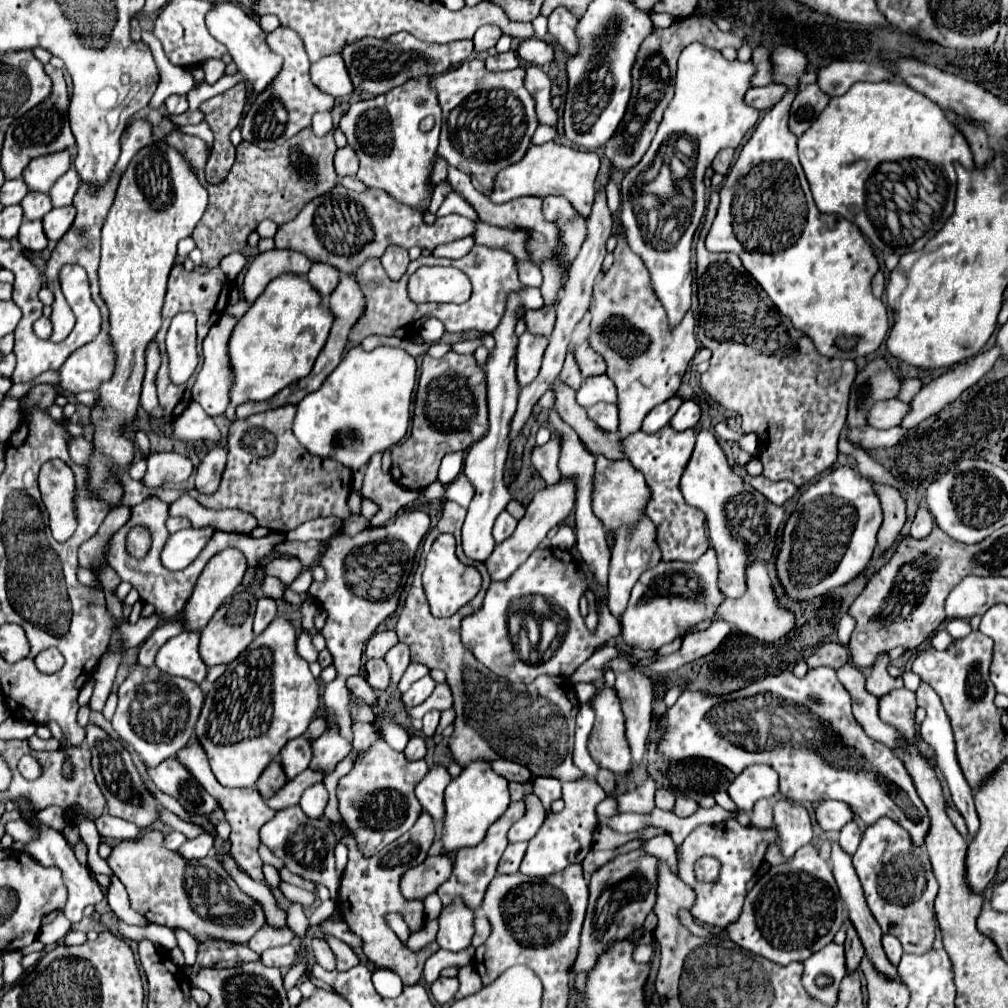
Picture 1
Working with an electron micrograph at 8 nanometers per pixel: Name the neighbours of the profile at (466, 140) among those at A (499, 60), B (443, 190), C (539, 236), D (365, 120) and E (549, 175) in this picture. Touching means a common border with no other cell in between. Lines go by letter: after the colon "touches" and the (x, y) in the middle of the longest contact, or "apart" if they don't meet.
A: touches (501, 70)
B: apart
C: touches (469, 179)
D: touches (441, 113)
E: touches (508, 165)

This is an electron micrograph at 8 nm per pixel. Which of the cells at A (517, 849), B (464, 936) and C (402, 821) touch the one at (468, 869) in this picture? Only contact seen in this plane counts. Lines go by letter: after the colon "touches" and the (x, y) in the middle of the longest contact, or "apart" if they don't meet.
A: touches (500, 858)
B: touches (463, 903)
C: apart

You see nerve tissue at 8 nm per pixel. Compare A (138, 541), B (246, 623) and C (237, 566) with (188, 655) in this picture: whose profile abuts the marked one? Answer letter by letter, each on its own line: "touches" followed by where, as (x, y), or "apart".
A: apart
B: touches (199, 652)
C: touches (192, 630)

